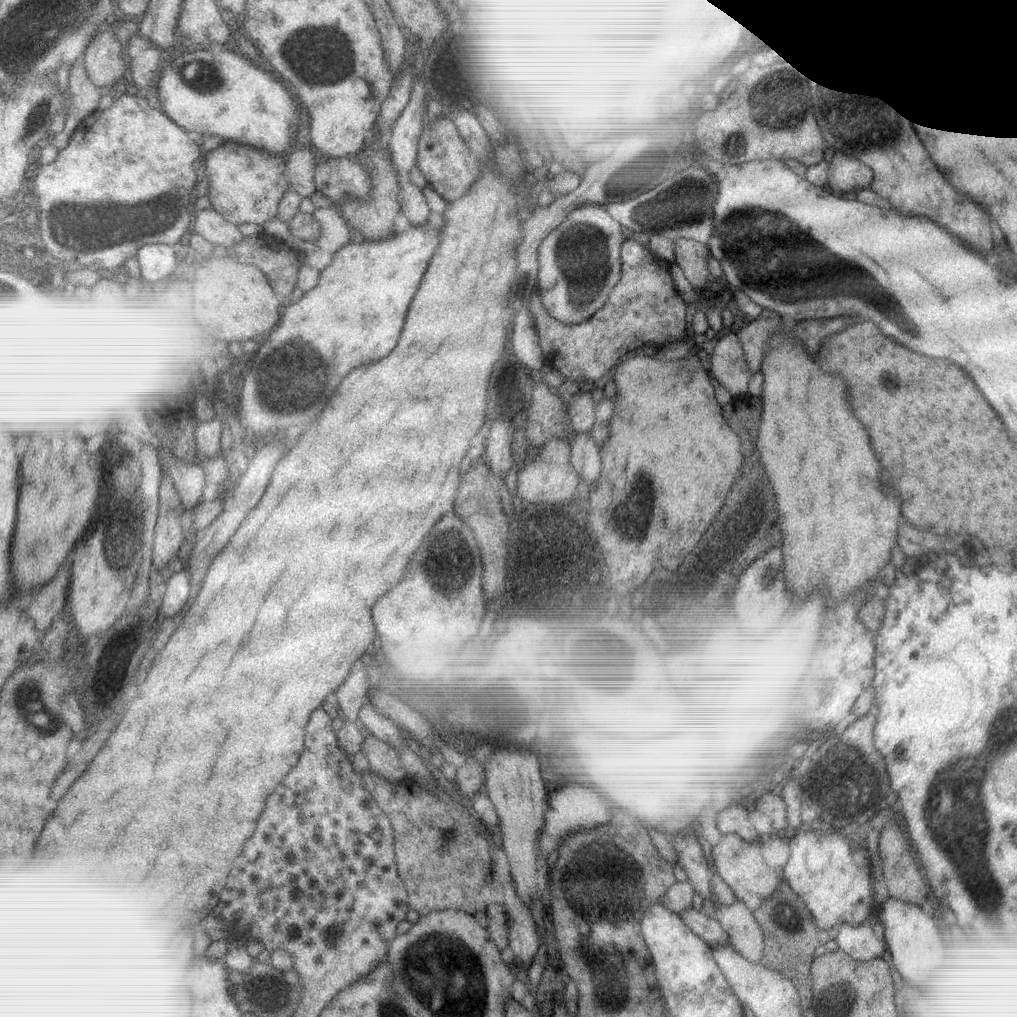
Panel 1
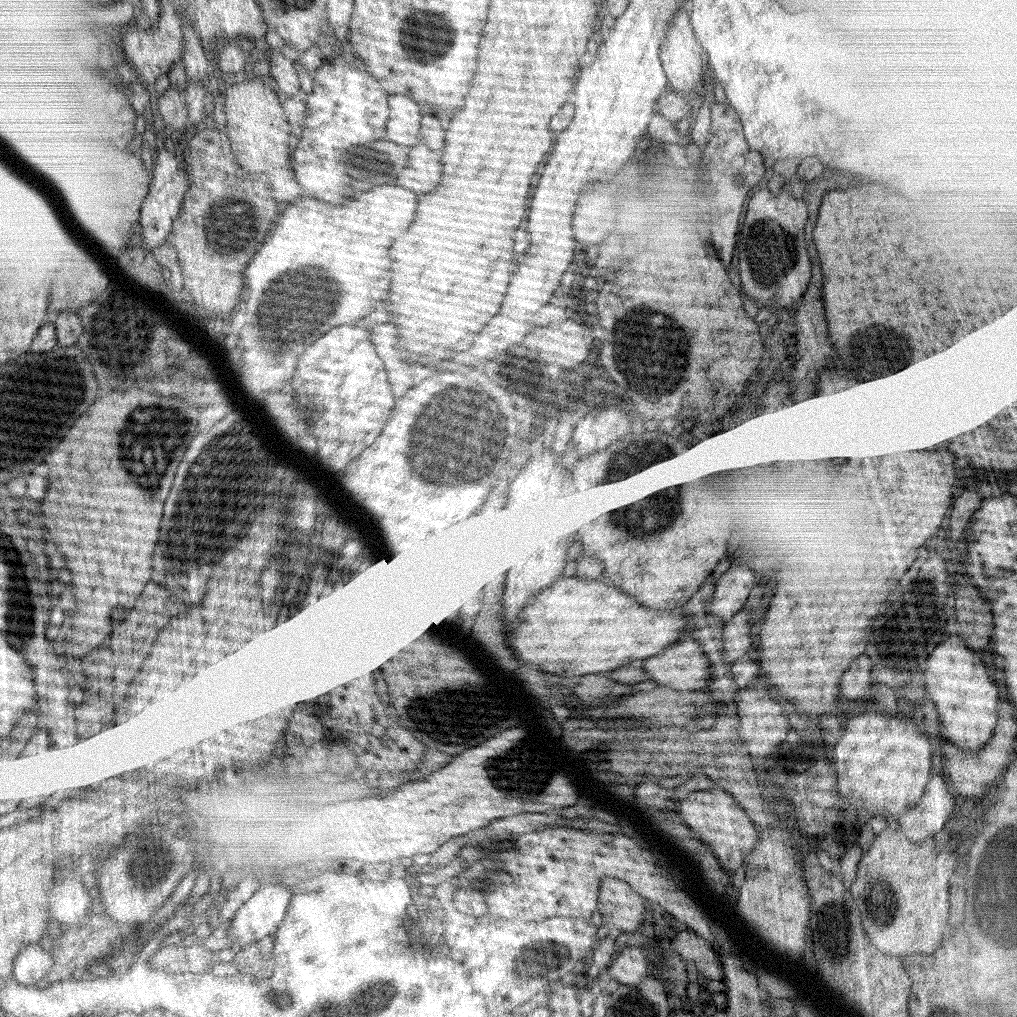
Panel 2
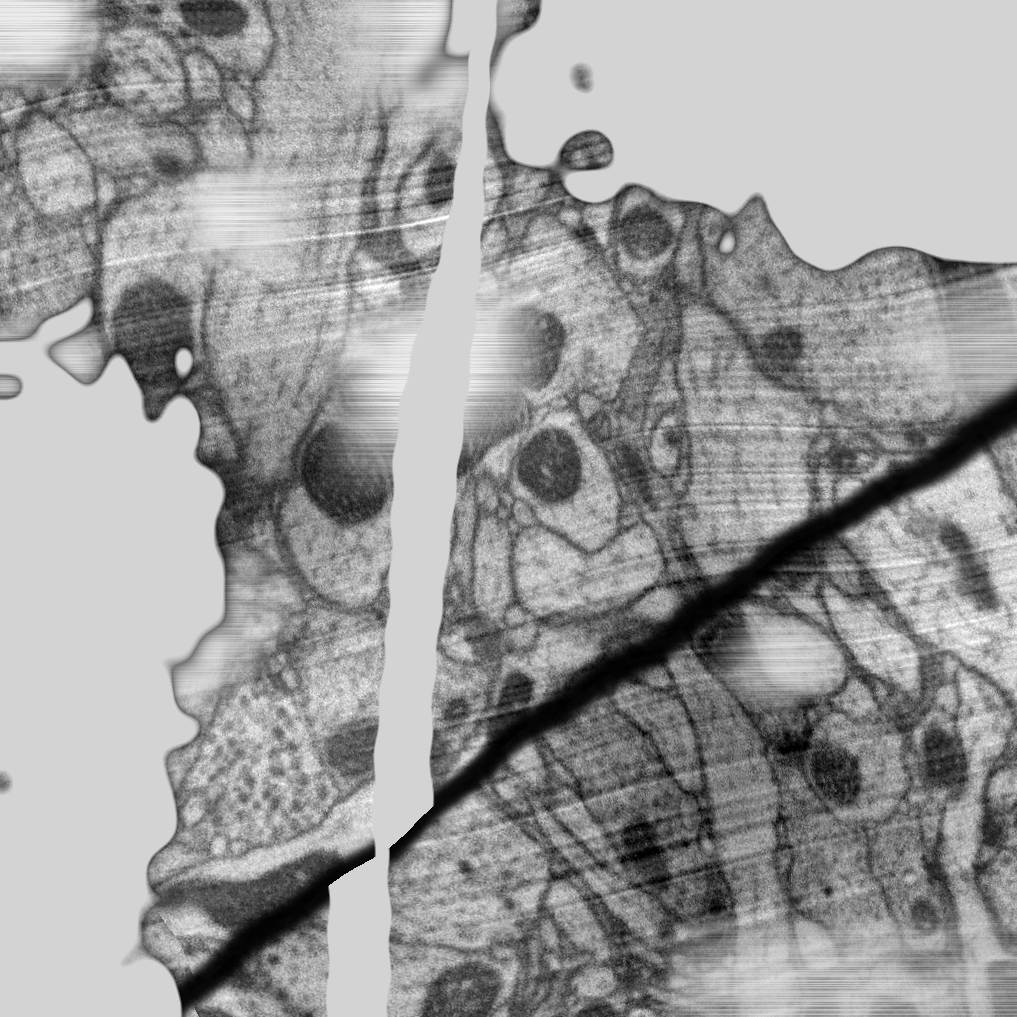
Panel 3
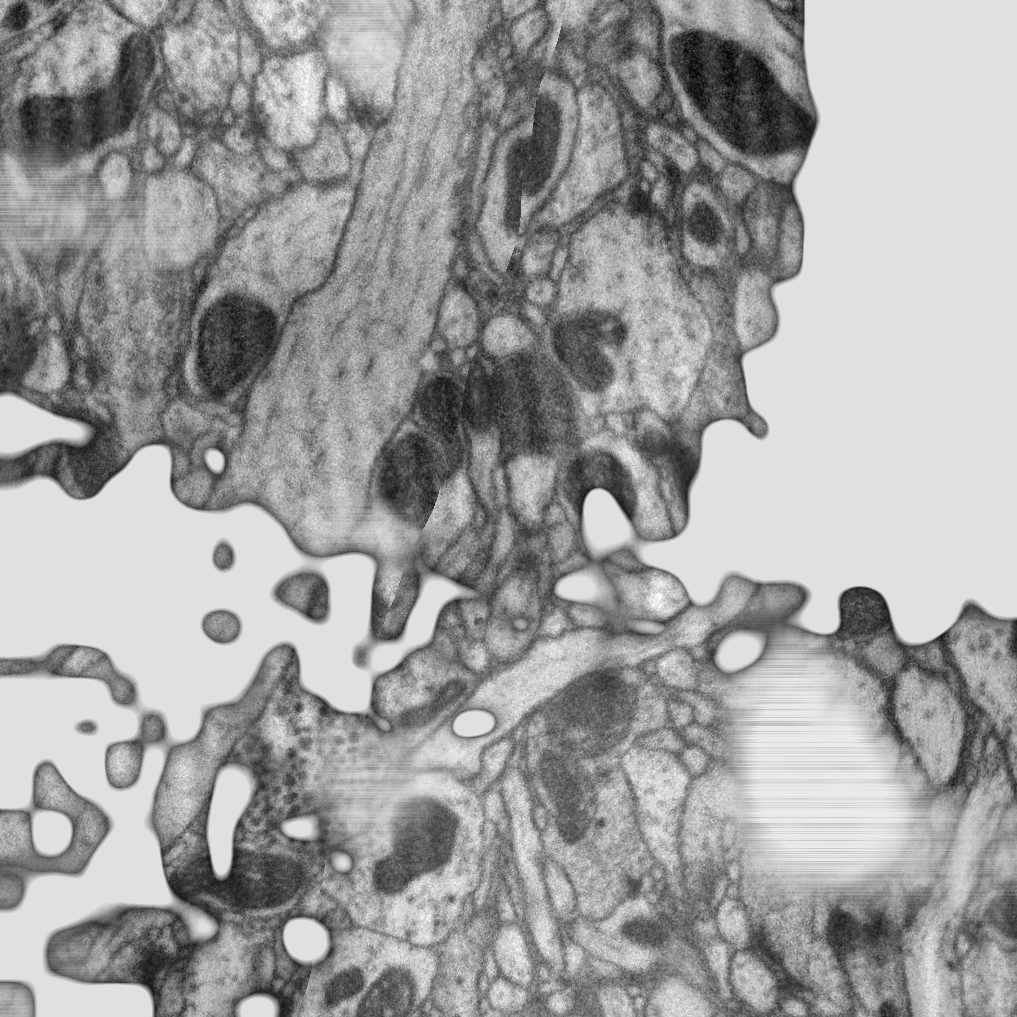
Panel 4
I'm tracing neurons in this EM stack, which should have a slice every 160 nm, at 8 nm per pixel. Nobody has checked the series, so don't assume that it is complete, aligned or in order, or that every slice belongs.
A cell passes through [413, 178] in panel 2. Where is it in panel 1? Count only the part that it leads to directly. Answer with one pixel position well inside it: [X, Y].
[375, 221]

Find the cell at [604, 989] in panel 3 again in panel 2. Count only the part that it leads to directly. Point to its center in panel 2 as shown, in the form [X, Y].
[628, 967]

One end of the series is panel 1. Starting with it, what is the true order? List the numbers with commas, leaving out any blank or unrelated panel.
1, 4, 3, 2

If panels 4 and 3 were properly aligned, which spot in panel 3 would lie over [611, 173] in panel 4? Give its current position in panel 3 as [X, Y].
[547, 198]

